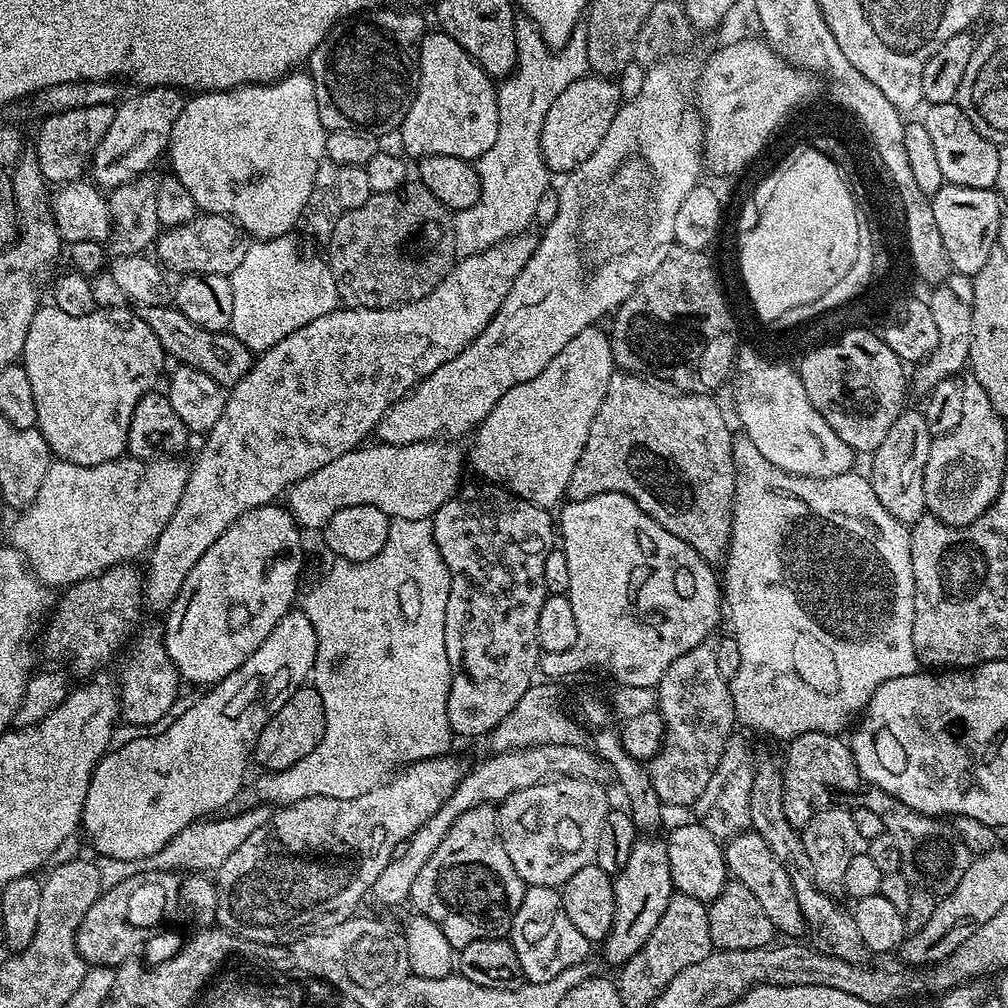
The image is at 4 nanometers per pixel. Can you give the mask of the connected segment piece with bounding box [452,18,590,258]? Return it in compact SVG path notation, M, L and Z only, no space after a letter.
M527 18L517 19L516 22L516 68L511 76L501 79L496 89L498 102L498 138L494 138L494 146L486 150L475 160L476 173L480 179L480 193L474 206L461 208L452 216L452 233L456 243L457 257L473 256L507 236L519 233L529 223L535 221L535 210L541 195L550 187L550 173L544 165L542 150L540 149L540 135L542 122L546 122L546 110L550 110L550 102L570 86L570 82L578 82L589 75L588 55L586 54L586 31L577 30L572 33L565 48L555 50L548 47L548 43L537 32L534 21Z

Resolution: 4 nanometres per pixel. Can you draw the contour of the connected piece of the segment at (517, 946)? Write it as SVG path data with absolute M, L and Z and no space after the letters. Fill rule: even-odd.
M538 886L525 891L522 906L518 906L518 914L514 914L510 939L529 984L550 982L550 978L558 978L562 970L570 970L570 966L578 966L578 962L590 956L590 941L574 927L574 922L570 922L556 888Z

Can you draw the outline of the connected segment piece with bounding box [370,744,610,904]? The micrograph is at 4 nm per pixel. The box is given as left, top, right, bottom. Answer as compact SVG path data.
M539 744L529 748L515 748L509 752L497 752L487 757L480 765L469 769L462 782L446 798L434 814L434 818L428 818L414 830L411 840L403 845L402 851L392 857L392 861L378 874L374 882L370 896L380 904L400 904L409 899L412 895L414 878L418 878L418 870L430 862L430 854L438 850L438 842L450 834L450 826L458 822L466 810L474 810L483 804L499 805L507 796L514 794L518 790L526 790L535 784L543 784L546 780L551 780L557 776L577 776L583 780L595 780L597 782L607 781L610 776L610 769L591 747L579 744Z

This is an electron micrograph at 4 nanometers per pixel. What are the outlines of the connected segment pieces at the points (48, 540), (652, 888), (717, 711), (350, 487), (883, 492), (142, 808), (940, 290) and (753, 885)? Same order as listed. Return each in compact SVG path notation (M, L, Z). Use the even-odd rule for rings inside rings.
M59 458L53 459L52 465L46 470L46 478L42 478L42 486L38 486L38 494L34 502L19 513L16 525L12 528L11 547L18 549L20 555L24 557L24 563L32 569L32 575L42 584L49 586L67 586L77 584L79 580L89 580L92 576L98 576L107 568L112 568L115 564L135 561L135 556L143 557L151 549L152 543L166 530L166 522L170 522L170 514L178 507L178 498L182 498L182 490L186 486L189 465L183 464L180 458L157 458L155 460L137 460L135 458L121 458L102 462L98 466L78 466Z
M638 838L634 842L634 850L630 850L630 858L626 866L615 873L614 886L614 922L608 931L608 937L602 942L603 959L615 966L623 966L627 960L634 958L638 950L650 938L654 926L662 918L662 913L674 895L672 875L670 874L670 858L668 845L663 839Z
M709 638L694 646L694 650L686 650L682 658L670 662L666 674L662 674L660 683L655 687L656 708L664 723L664 741L658 754L654 754L652 759L647 761L646 767L650 782L654 782L654 791L658 794L660 803L665 806L673 804L676 808L684 808L688 804L689 807L695 805L698 798L702 798L702 790L706 790L714 770L718 770L718 762L734 735L732 727L737 727L738 724L737 701L729 681L724 680L722 673L718 671L715 649L716 640Z
M423 440L413 444L372 442L361 446L293 484L286 493L286 507L304 530L323 529L339 508L363 504L378 506L389 518L428 520L442 502L456 495L462 484L460 471L464 464L466 468L466 456L452 444L455 443Z
M905 410L890 426L882 446L871 453L872 472L870 479L878 502L898 518L905 526L911 526L926 515L926 493L922 490L922 474L926 474L926 458L930 458L930 446L933 442L930 430L926 430L926 418L923 411Z
M304 611L287 612L278 626L266 634L262 646L258 646L234 674L211 685L205 696L193 699L186 714L169 719L150 738L134 738L134 742L113 747L104 755L92 772L82 817L82 832L88 835L93 850L100 852L101 857L144 862L164 849L186 826L219 813L216 812L219 808L239 794L248 760L250 764L256 739L266 722L270 722L286 698L311 677L317 650L318 638Z
M949 274L941 284L935 285L931 289L932 297L927 297L927 303L932 314L934 314L934 323L938 328L938 344L937 348L915 365L916 373L911 373L910 384L913 389L921 388L924 394L931 392L934 386L938 386L938 382L943 380L951 380L959 377L960 371L965 371L968 363L968 355L970 354L970 334L972 333L972 314L974 312L974 286L971 279L959 274Z
M751 830L739 832L723 845L723 850L731 879L737 880L753 892L754 898L758 898L766 918L770 918L777 933L784 938L803 937L806 929L802 918L802 906L798 906L798 896L794 894L792 872L784 869L785 861L776 856L774 850L766 846L766 842L762 842L760 835Z

